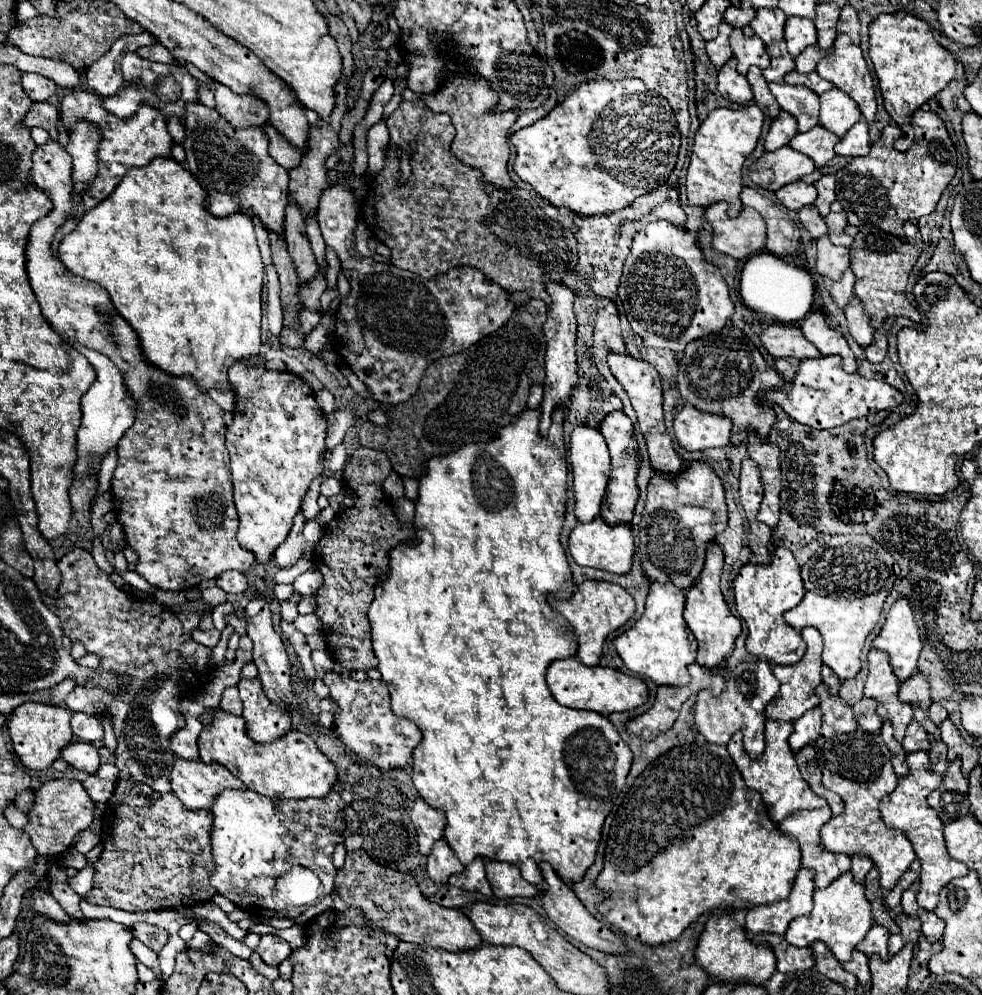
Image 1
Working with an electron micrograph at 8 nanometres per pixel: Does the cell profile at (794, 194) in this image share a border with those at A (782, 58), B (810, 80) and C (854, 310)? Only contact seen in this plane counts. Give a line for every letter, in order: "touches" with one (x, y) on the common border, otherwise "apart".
A: apart
B: apart
C: apart

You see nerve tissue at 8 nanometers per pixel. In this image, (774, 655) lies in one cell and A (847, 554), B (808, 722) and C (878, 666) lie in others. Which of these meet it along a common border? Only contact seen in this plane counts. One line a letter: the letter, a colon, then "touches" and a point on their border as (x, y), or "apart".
A: touches (796, 604)
B: apart
C: apart

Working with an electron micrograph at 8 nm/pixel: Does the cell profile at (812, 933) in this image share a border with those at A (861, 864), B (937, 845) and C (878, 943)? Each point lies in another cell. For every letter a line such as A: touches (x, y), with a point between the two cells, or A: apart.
A: touches (853, 879)
B: apart
C: touches (864, 937)

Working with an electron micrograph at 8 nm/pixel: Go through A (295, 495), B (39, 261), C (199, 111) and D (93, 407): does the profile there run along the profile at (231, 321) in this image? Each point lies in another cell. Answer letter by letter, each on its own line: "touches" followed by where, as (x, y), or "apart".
A: touches (234, 363)
B: touches (130, 325)
C: touches (207, 195)
D: apart

